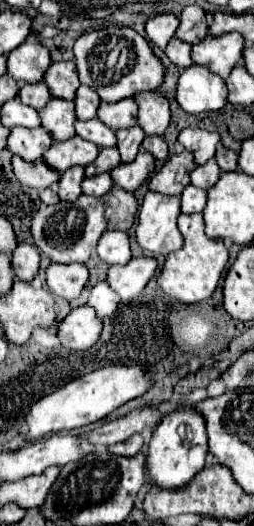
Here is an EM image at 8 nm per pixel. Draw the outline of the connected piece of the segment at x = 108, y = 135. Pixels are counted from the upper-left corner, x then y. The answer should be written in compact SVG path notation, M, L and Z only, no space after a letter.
M89 119L89 121L77 121L75 123L77 135L99 145L99 147L115 147L115 131L103 125L99 119Z

